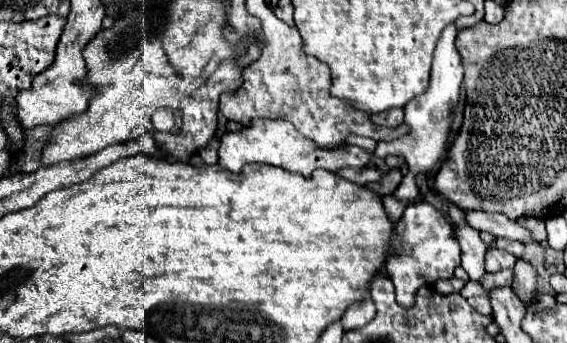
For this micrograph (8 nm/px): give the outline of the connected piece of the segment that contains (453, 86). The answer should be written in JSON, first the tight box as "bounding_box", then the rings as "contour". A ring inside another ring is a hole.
{"bounding_box":[376,24,464,204],"contour":[[[454,24],[444,28],[444,32],[438,40],[438,48],[434,52],[430,88],[422,96],[418,96],[418,100],[412,100],[404,108],[404,124],[408,126],[408,132],[400,138],[394,138],[388,142],[378,142],[378,146],[376,146],[376,150],[386,150],[386,154],[390,154],[390,156],[402,156],[410,166],[402,184],[394,192],[396,200],[400,200],[404,204],[410,204],[418,198],[420,190],[418,190],[416,178],[420,174],[426,174],[442,158],[442,154],[448,148],[448,136],[452,132],[452,120],[454,120],[454,106],[460,100],[460,86],[462,86],[462,78],[464,78],[462,60],[460,60],[456,46],[454,46],[456,34],[458,32],[456,32]]]}

